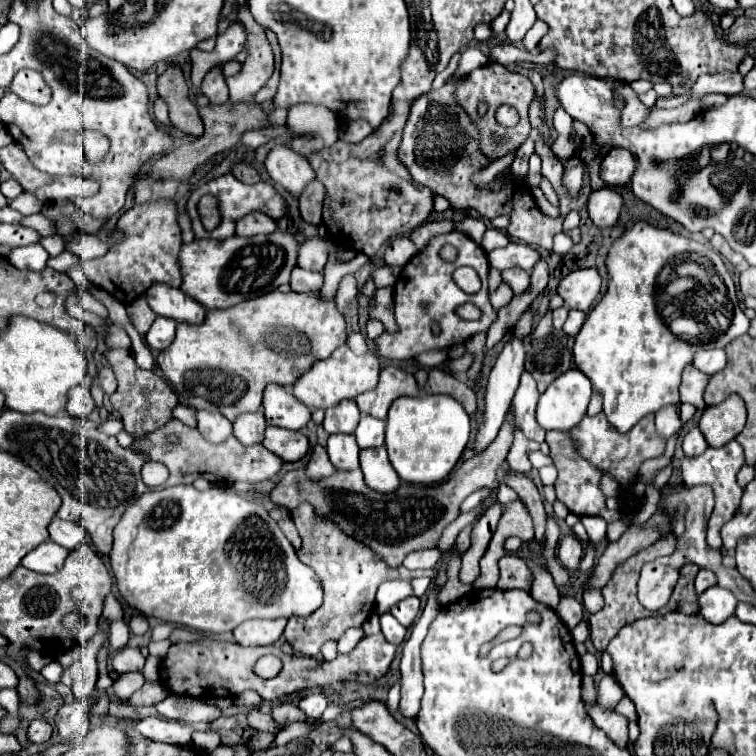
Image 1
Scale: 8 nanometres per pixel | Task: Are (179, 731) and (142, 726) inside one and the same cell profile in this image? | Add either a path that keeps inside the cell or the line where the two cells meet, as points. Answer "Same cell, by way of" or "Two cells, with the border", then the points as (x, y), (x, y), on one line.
Same cell, by way of (160, 732)

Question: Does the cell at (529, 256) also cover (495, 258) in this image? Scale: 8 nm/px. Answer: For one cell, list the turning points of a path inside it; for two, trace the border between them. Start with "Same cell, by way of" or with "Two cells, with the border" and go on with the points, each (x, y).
Same cell, by way of (513, 250)

